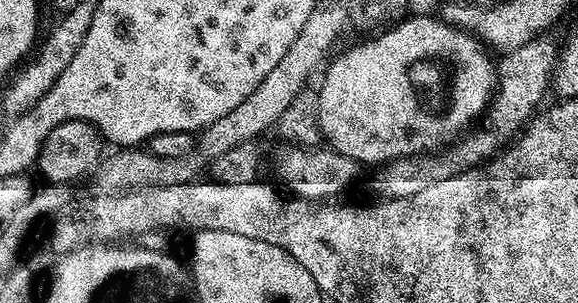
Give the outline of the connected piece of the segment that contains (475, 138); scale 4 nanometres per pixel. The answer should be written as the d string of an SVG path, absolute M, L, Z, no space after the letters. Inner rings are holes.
M550 37L530 39L524 45L505 52L497 60L498 88L484 112L486 127L463 134L457 142L447 146L441 153L407 155L404 159L392 159L389 163L381 164L374 175L374 191L378 194L375 196L382 199L412 197L412 193L421 193L423 189L428 189L428 185L436 185L436 181L444 181L461 171L469 171L471 167L485 163L503 150L529 124L535 112L543 106L542 98L546 91L548 95L551 90L554 65L558 61L560 47L557 42L554 44L546 38Z

